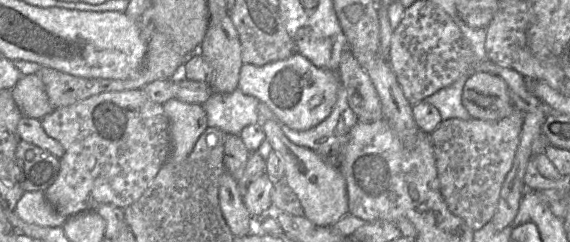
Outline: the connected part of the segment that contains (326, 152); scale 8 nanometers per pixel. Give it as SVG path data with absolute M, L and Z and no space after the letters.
M341 85L329 116L307 131L289 128L263 102L259 102L258 112L260 116L258 124L262 126L264 121L274 120L290 142L314 151L335 166L337 166L338 156L347 142L351 129L358 122L356 115L348 105L347 92Z

